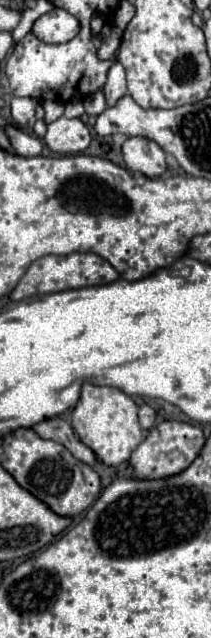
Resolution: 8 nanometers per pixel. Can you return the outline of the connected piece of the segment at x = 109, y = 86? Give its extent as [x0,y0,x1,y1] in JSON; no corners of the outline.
[103,61,127,107]

